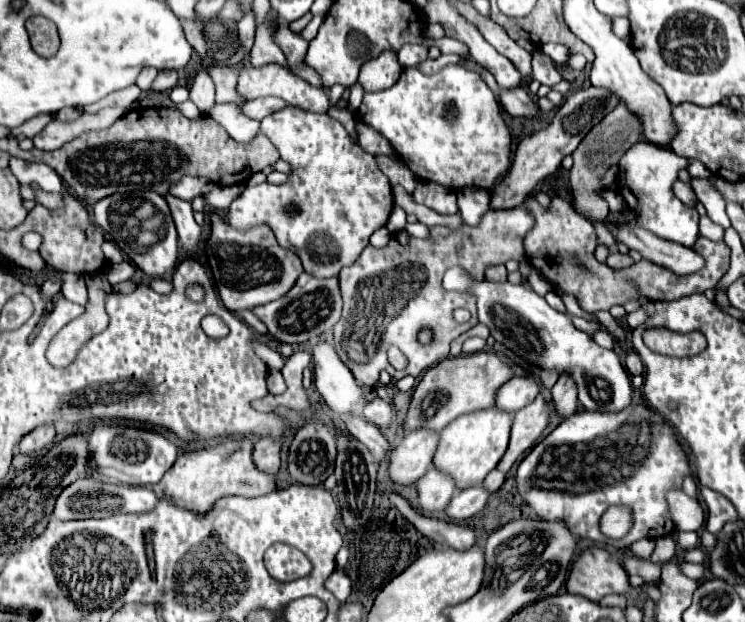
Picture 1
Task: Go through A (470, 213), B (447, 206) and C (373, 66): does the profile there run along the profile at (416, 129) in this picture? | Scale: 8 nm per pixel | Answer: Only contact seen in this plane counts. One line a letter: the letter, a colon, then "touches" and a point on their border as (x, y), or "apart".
A: touches (473, 186)
B: touches (438, 184)
C: touches (386, 88)

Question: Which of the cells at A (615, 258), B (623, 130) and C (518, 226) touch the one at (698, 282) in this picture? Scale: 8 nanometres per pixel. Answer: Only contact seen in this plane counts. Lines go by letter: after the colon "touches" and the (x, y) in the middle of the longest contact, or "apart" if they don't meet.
A: touches (618, 268)
B: touches (577, 210)
C: touches (528, 231)

